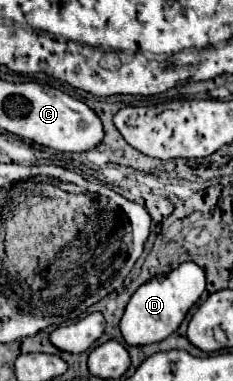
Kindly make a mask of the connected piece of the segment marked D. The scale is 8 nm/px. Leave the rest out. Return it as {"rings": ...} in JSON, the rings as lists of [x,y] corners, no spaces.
{"rings":[[[181,263],[177,269],[173,269],[167,277],[163,279],[151,279],[149,283],[141,285],[121,319],[121,333],[127,345],[149,345],[149,343],[159,343],[173,335],[181,321],[185,319],[187,311],[197,303],[197,299],[205,291],[205,273],[199,265],[195,263]]]}

